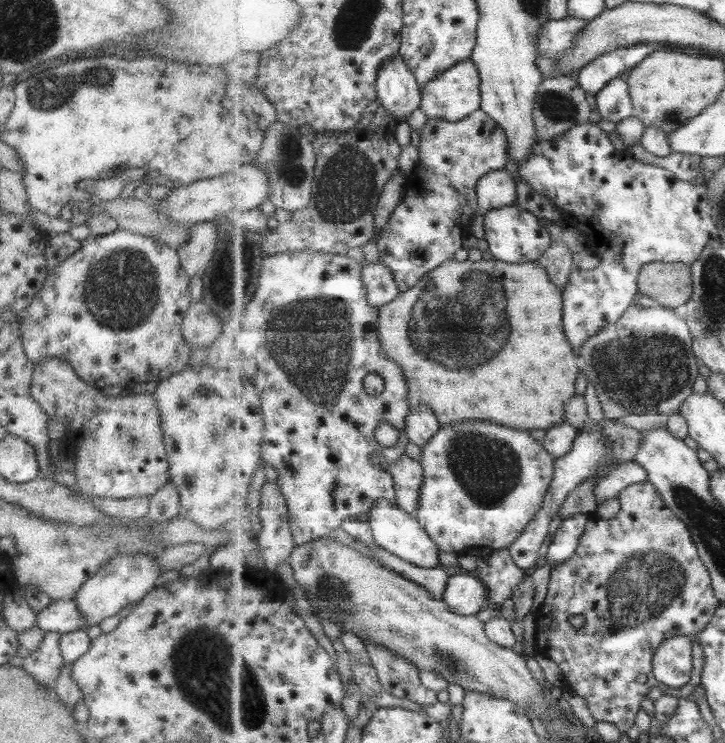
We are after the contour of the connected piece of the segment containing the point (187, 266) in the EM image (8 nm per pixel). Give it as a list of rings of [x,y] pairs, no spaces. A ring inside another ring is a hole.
[[[213,221],[196,223],[188,228],[186,242],[178,244],[175,249],[181,268],[190,278],[194,274],[201,274],[207,268],[216,240],[217,230]]]

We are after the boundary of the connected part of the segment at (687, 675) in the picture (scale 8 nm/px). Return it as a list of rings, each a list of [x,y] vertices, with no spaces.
[[[678,635],[659,645],[651,658],[654,680],[669,689],[685,686],[692,678],[693,638]]]

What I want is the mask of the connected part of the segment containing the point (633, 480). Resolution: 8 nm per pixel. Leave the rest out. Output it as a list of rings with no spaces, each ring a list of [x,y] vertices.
[[[637,461],[620,464],[599,481],[597,489],[595,489],[597,504],[619,497],[625,488],[647,481],[648,476],[649,471]]]

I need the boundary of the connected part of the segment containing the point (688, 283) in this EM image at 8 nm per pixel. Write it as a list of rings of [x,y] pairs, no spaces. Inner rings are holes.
[[[680,262],[643,265],[637,289],[656,304],[670,309],[686,305],[694,293],[691,266]]]

